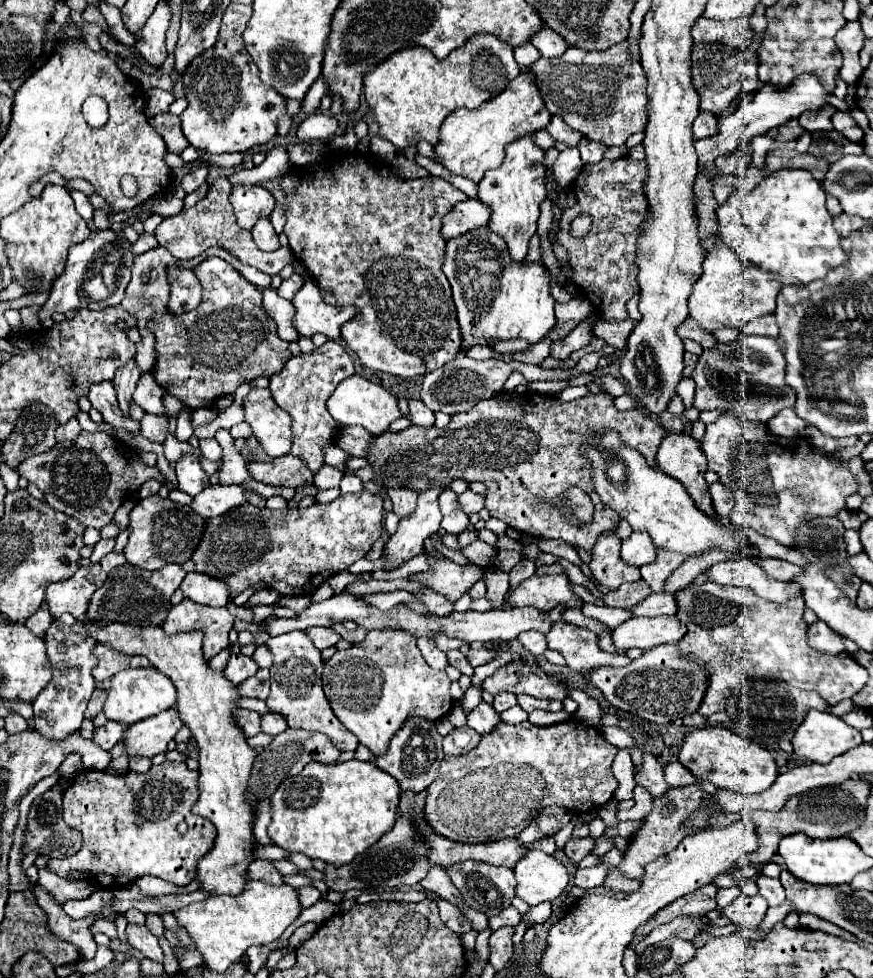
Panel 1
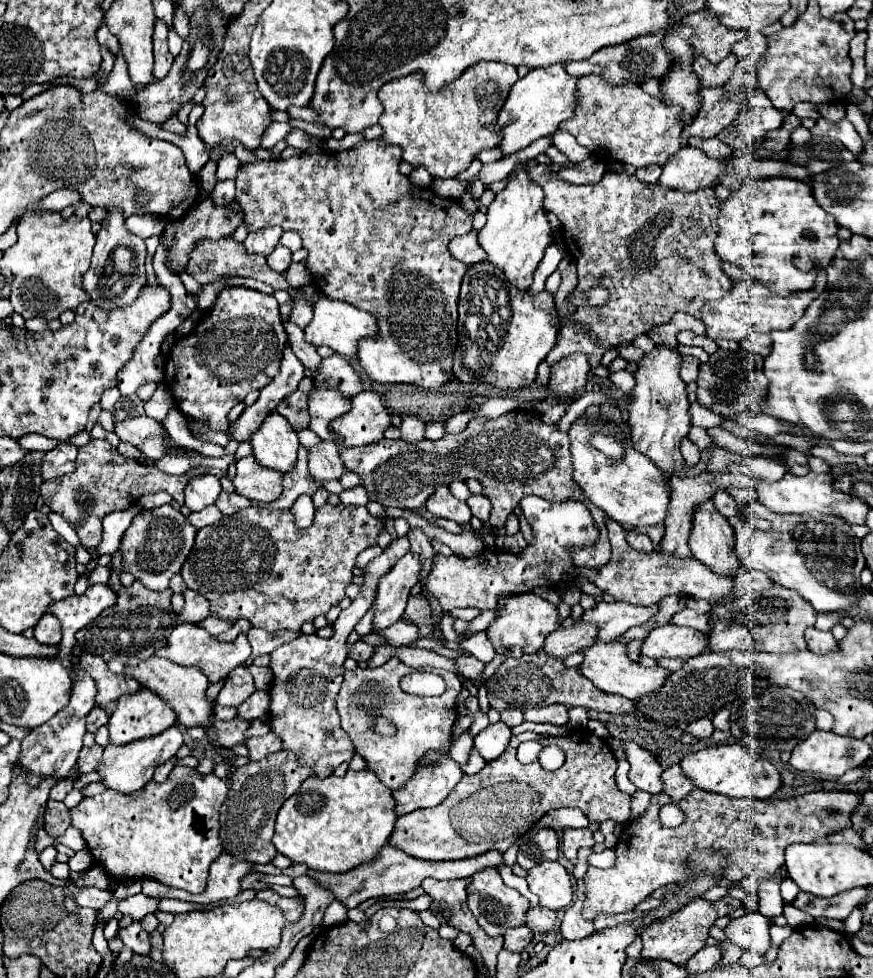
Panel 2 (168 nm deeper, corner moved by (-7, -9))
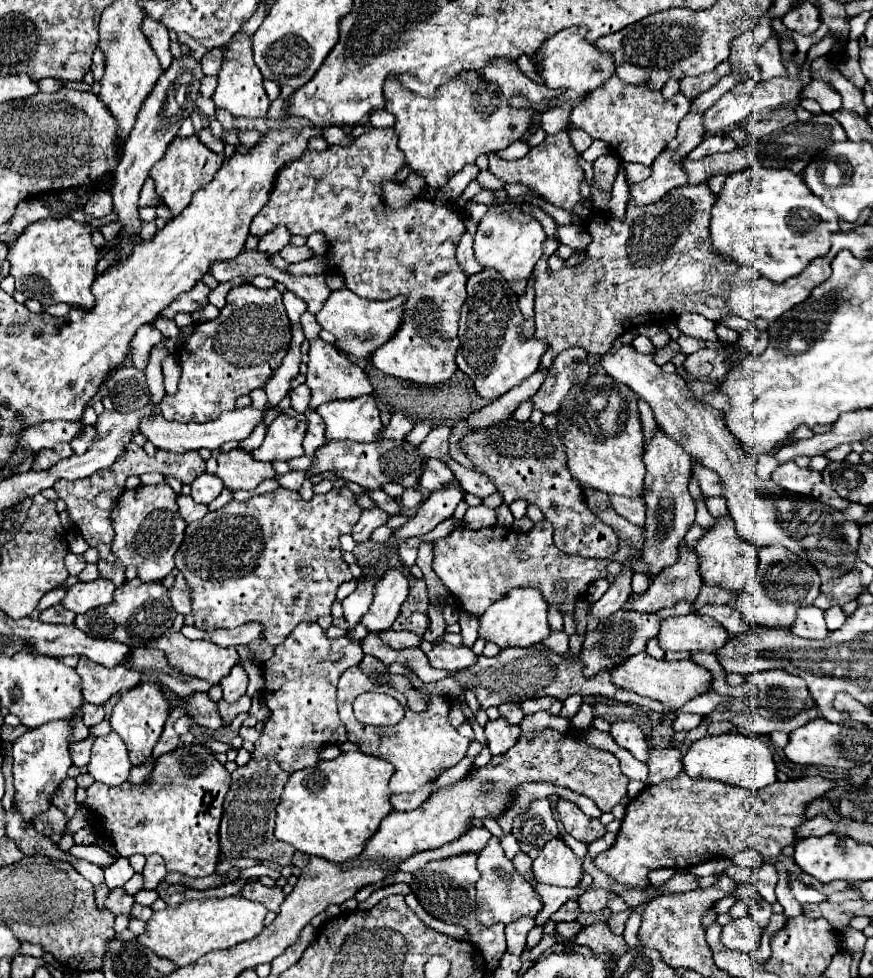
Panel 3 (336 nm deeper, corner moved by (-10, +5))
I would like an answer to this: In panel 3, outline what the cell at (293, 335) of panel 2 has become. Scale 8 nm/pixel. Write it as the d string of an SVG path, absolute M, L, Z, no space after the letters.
M316 338L310 342L310 352L308 352L308 372L306 372L306 384L312 392L312 400L310 400L310 408L316 410L320 404L330 402L330 400L344 400L344 398L358 398L358 396L366 396L372 394L372 386L366 378L366 374L352 364L342 352L338 352L332 344Z

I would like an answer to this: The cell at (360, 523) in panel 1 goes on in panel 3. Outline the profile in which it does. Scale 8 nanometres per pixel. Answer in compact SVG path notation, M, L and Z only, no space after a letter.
M276 488L268 494L260 494L260 496L252 496L246 502L238 502L232 500L226 506L222 506L216 512L208 512L202 520L192 522L186 526L184 532L184 542L180 544L178 552L176 552L176 568L182 572L186 584L190 586L190 600L192 600L192 616L194 616L194 626L200 630L216 630L216 628L236 628L240 624L246 622L258 622L262 624L262 638L276 648L278 644L282 644L286 640L286 636L300 624L300 622L316 622L320 616L330 616L330 608L336 600L336 590L342 582L352 580L352 572L350 566L342 560L342 550L340 550L340 542L338 538L342 534L350 534L354 524L358 522L362 508L356 504L354 494L348 488L332 488L328 494L316 494L310 502L302 500L302 496L298 492L286 490L286 488Z

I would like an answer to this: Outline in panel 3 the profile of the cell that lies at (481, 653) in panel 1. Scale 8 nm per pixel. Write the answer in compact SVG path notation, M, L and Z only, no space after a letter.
M440 642L428 652L428 660L432 668L442 668L446 672L458 672L462 668L472 666L478 660L478 656L472 652L472 648L466 648L466 646L454 648L448 642Z

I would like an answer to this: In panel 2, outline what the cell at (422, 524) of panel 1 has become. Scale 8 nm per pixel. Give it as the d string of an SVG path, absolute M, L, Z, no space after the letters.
M409 550L387 574L383 574L377 590L377 612L373 628L387 628L403 616L409 590L419 582L421 568L423 558Z

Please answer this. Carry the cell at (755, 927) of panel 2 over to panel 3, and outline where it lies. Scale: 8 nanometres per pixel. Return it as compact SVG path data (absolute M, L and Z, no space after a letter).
M744 916L744 918L736 918L724 926L720 942L728 950L752 954L760 946L760 936L762 936L760 928L752 922L750 916Z

